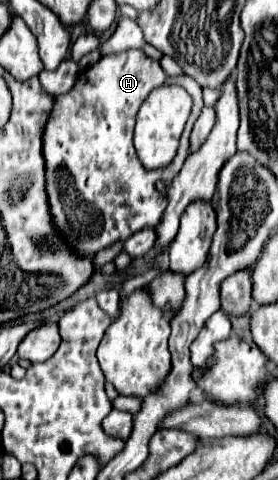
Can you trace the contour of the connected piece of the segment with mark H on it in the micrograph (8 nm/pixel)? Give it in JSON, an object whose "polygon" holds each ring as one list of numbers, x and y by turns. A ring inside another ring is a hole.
{"polygon":[[129,49,103,55,79,75,71,93,55,97,43,133,47,193,59,231,79,253,93,255,115,241,129,239,145,227,159,225,163,209,167,209,165,189,189,155,189,133,203,109,201,85,193,77,179,75,179,85,193,97,193,111,181,135,177,157,165,169,143,169,133,147,135,115,151,89,169,83,175,83,175,79,157,61,147,57,143,49]]}

